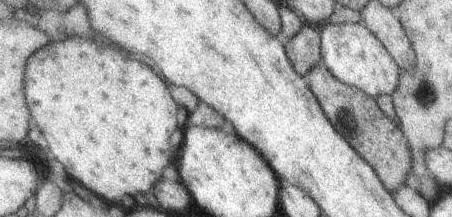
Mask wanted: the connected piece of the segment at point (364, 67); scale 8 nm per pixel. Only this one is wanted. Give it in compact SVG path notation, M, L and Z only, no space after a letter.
M324 22L318 26L320 32L320 54L322 54L322 66L332 72L334 78L338 78L342 84L352 86L362 90L370 98L378 96L392 96L394 90L398 88L398 78L400 78L400 68L388 54L388 50L368 32L368 28L358 22L358 24L336 24L330 26Z

